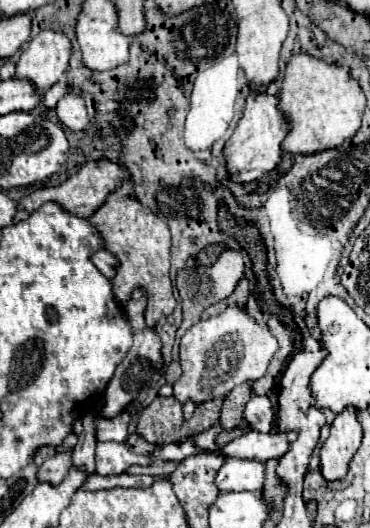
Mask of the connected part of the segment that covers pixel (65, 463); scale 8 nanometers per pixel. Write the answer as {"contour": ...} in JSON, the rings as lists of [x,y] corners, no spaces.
{"contour":[[[70,450],[56,454],[52,458],[48,458],[40,470],[38,470],[38,482],[48,482],[48,484],[60,484],[62,478],[68,474],[68,470],[72,468],[72,460],[70,460]]]}

